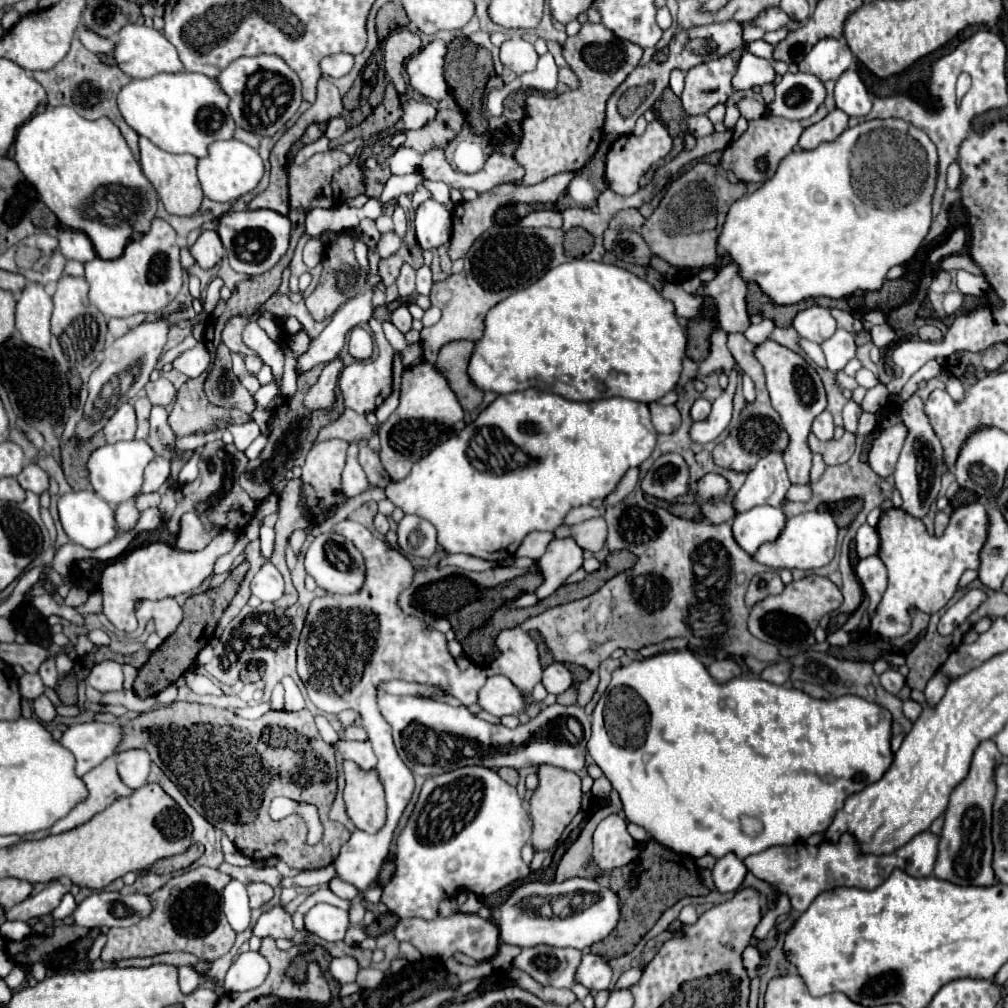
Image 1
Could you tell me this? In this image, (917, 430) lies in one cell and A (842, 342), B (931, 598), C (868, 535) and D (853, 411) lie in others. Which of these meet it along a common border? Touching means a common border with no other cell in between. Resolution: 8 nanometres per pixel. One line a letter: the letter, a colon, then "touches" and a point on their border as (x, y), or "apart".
A: apart
B: touches (910, 514)
C: apart
D: apart

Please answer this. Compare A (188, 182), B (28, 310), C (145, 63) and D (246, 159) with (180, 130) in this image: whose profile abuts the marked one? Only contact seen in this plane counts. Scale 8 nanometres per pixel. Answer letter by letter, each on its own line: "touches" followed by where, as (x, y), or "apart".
A: touches (167, 151)
B: apart
C: touches (157, 73)
D: touches (214, 142)

